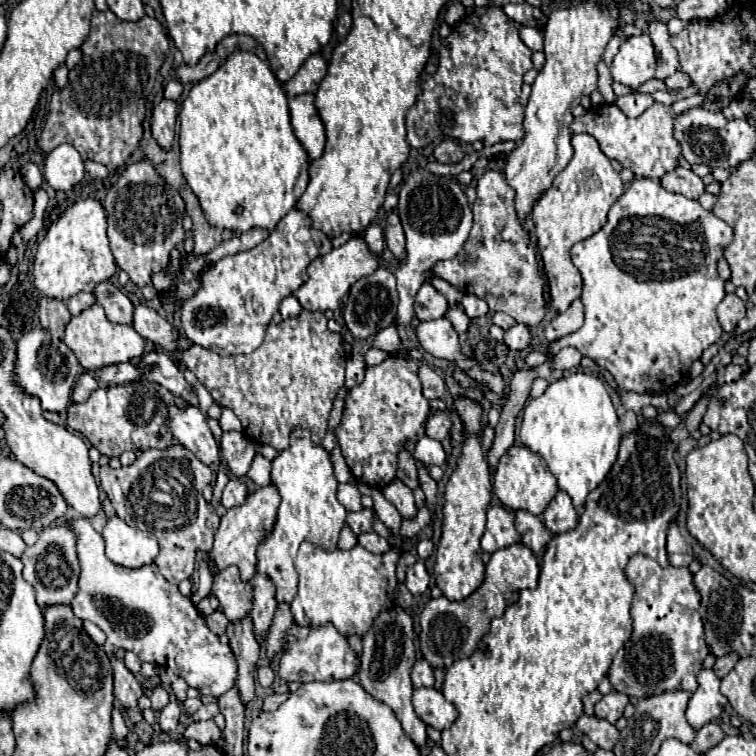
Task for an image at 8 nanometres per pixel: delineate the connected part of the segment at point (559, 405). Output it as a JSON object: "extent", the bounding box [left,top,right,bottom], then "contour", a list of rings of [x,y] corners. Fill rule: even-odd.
{"extent":[520,373,622,509],"contour":[[[572,373],[568,377],[552,381],[538,399],[530,399],[528,405],[524,407],[520,441],[532,453],[538,453],[546,461],[548,469],[552,471],[552,475],[558,481],[560,491],[570,495],[576,509],[584,507],[586,495],[602,483],[602,479],[606,477],[606,473],[614,465],[614,461],[618,457],[620,437],[622,437],[622,431],[618,427],[618,415],[612,407],[610,395],[608,395],[602,379],[588,375],[588,373]]]}

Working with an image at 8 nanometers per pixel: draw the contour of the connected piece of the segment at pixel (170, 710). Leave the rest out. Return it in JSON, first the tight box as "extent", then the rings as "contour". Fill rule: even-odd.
{"extent":[158,697,180,733],"contour":[[[170,697],[170,703],[158,715],[160,729],[164,733],[174,733],[176,725],[178,725],[178,717],[180,717],[180,703],[176,701],[176,697]]]}

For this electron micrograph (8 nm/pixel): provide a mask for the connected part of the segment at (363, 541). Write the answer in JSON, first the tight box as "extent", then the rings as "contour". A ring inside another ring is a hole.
{"extent":[358,533,390,553],"contour":[[[362,533],[362,535],[358,535],[358,543],[364,547],[364,549],[368,549],[370,553],[386,553],[386,551],[390,551],[390,545],[388,545],[388,541],[386,539],[382,539],[378,533]]]}

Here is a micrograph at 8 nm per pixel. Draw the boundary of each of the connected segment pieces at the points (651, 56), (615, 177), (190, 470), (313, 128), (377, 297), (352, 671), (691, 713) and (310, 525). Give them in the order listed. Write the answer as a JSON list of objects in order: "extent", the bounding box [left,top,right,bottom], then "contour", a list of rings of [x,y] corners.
[{"extent":[610,33,656,87],"contour":[[[646,33],[628,37],[620,45],[610,71],[614,81],[630,87],[640,87],[644,81],[652,79],[656,71],[656,53],[650,37]]]},{"extent":[532,135,624,313],"contour":[[[574,135],[572,147],[574,157],[570,159],[568,167],[554,179],[554,185],[540,197],[540,201],[532,209],[538,251],[550,287],[550,305],[556,313],[564,313],[570,307],[570,303],[582,293],[582,277],[580,271],[572,265],[570,247],[600,231],[606,223],[608,209],[624,193],[620,175],[612,169],[610,159],[602,153],[594,137]]]},{"extent":[100,443,220,583],"contour":[[[180,443],[168,449],[146,449],[130,467],[100,469],[102,487],[112,501],[116,513],[132,527],[150,531],[158,537],[160,553],[156,565],[170,583],[180,583],[192,577],[196,553],[210,553],[220,517],[214,507],[202,497],[202,489],[212,483],[212,471],[192,451]]]},{"extent":[288,93,326,159],"contour":[[[306,93],[306,95],[288,97],[288,109],[296,139],[302,143],[310,159],[318,159],[324,151],[326,133],[314,107],[314,95]]]},{"extent":[344,267,398,339],"contour":[[[378,267],[372,275],[356,281],[350,289],[348,303],[344,307],[344,323],[352,337],[366,339],[370,335],[376,335],[378,331],[394,325],[396,321],[396,305],[398,305],[398,293],[396,293],[396,279],[394,273]]]},{"extent":[278,625,360,683],"contour":[[[292,625],[288,631],[288,645],[280,655],[278,675],[288,681],[308,683],[308,681],[332,681],[332,679],[350,679],[358,673],[360,661],[356,653],[348,647],[344,635],[340,635],[332,625],[324,627],[298,627]]]},{"extent":[686,669,728,729],"contour":[[[702,669],[698,673],[698,689],[688,701],[686,719],[694,729],[700,729],[702,725],[714,721],[724,711],[724,705],[728,699],[718,691],[720,679],[714,675],[712,669]]]},{"extent":[258,429,346,603],"contour":[[[296,429],[292,433],[292,445],[272,461],[272,483],[276,485],[282,503],[274,529],[258,547],[258,571],[274,583],[276,601],[290,603],[296,595],[294,557],[300,543],[312,541],[312,545],[320,545],[320,549],[336,549],[346,509],[336,499],[338,481],[334,477],[328,451],[322,445],[312,445],[308,429]]]}]

